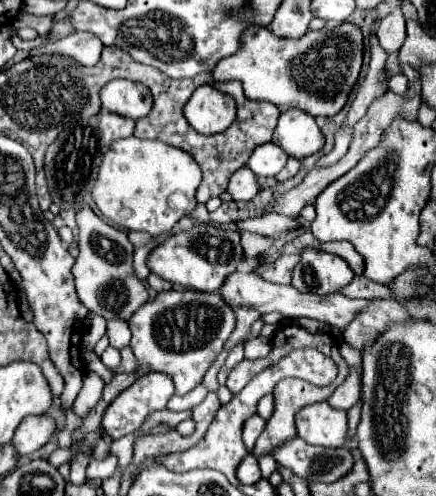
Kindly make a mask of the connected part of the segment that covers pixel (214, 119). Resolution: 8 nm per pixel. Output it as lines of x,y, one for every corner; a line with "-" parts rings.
202,85
184,105
186,121
202,135
222,133
236,117
236,103
230,95
216,91
212,85

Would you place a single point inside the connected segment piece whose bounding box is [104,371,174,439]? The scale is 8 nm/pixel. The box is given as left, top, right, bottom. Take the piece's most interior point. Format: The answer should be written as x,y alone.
151,392

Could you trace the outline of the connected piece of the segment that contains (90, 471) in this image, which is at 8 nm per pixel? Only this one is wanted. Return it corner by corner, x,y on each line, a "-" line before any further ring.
110,455
110,457
106,457
104,461
94,459
94,461
90,461
90,465
88,465
88,469
86,469
86,475
88,475
88,477
94,477
94,479
108,479
108,477
114,475
114,469
116,469
116,467
118,467
116,455

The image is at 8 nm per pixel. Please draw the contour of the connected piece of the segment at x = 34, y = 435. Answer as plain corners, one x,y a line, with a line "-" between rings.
42,415
40,419
24,419
12,437
12,445
18,455
30,455
40,449
56,431
56,423
52,417

